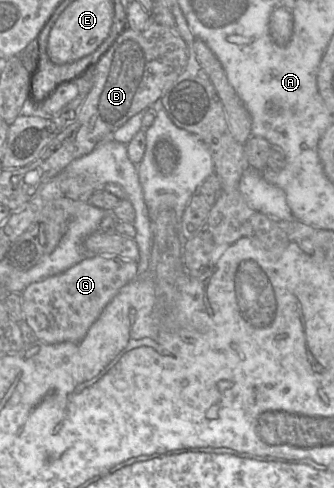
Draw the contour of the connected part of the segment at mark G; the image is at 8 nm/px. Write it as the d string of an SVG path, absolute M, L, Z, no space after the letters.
M87 256L58 275L30 284L21 294L23 320L47 344L79 340L118 292L137 274L136 261L117 256Z

